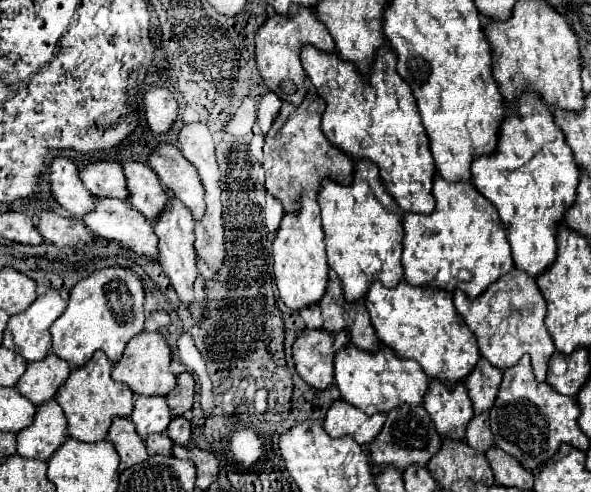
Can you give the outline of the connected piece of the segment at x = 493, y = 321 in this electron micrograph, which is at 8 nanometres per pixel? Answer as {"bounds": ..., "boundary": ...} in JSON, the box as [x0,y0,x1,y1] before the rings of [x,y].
{"bounds":[453,268,555,382],"boundary":[[[513,268],[499,280],[495,280],[481,296],[469,298],[465,292],[457,290],[453,296],[455,308],[465,320],[465,324],[473,330],[477,338],[479,352],[497,368],[505,370],[513,366],[523,354],[531,356],[533,372],[539,382],[545,380],[547,374],[547,362],[551,354],[555,352],[553,340],[543,324],[547,306],[545,300],[537,288],[535,278],[531,278],[527,272]]]}

